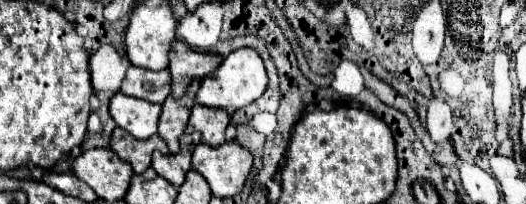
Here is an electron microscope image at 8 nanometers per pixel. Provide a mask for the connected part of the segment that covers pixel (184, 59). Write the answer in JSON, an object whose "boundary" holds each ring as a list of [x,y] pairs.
{"boundary":[[[174,41],[170,51],[170,73],[172,73],[172,95],[180,99],[192,79],[210,75],[222,63],[218,53],[200,53],[190,49],[184,41]]]}

